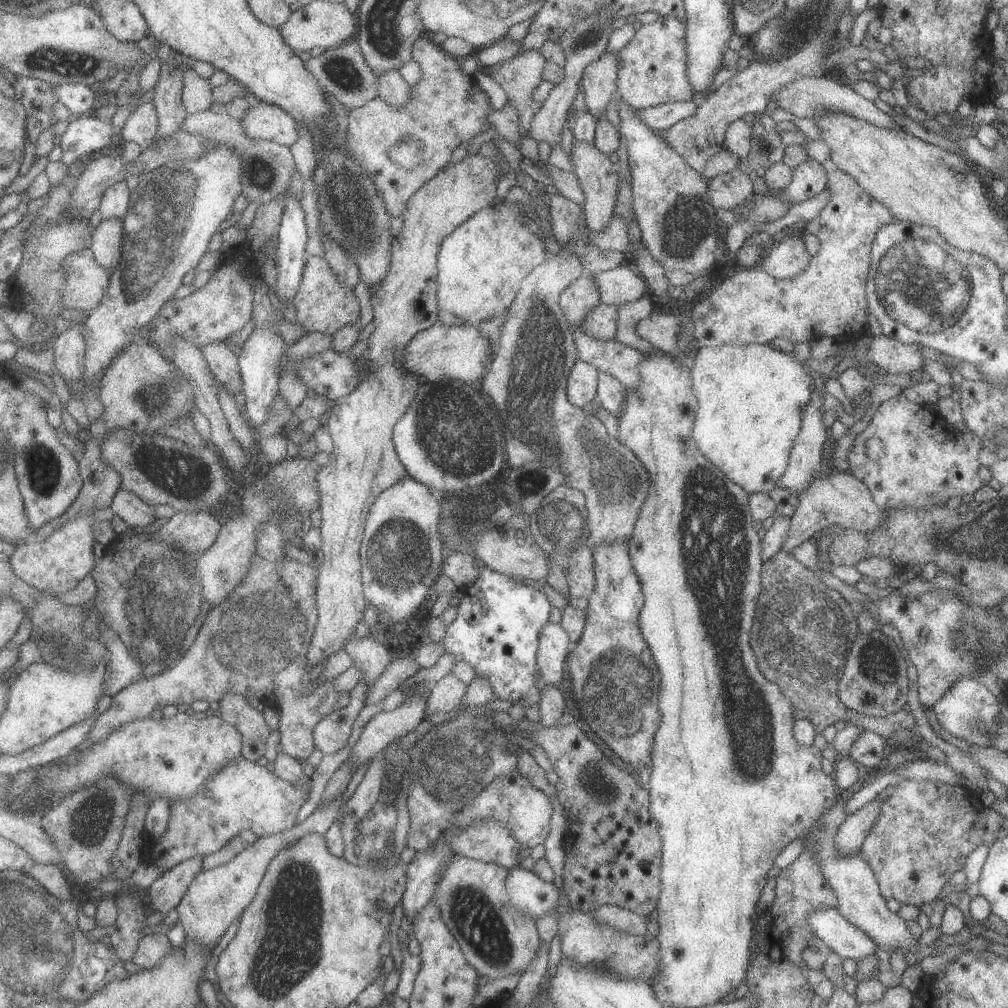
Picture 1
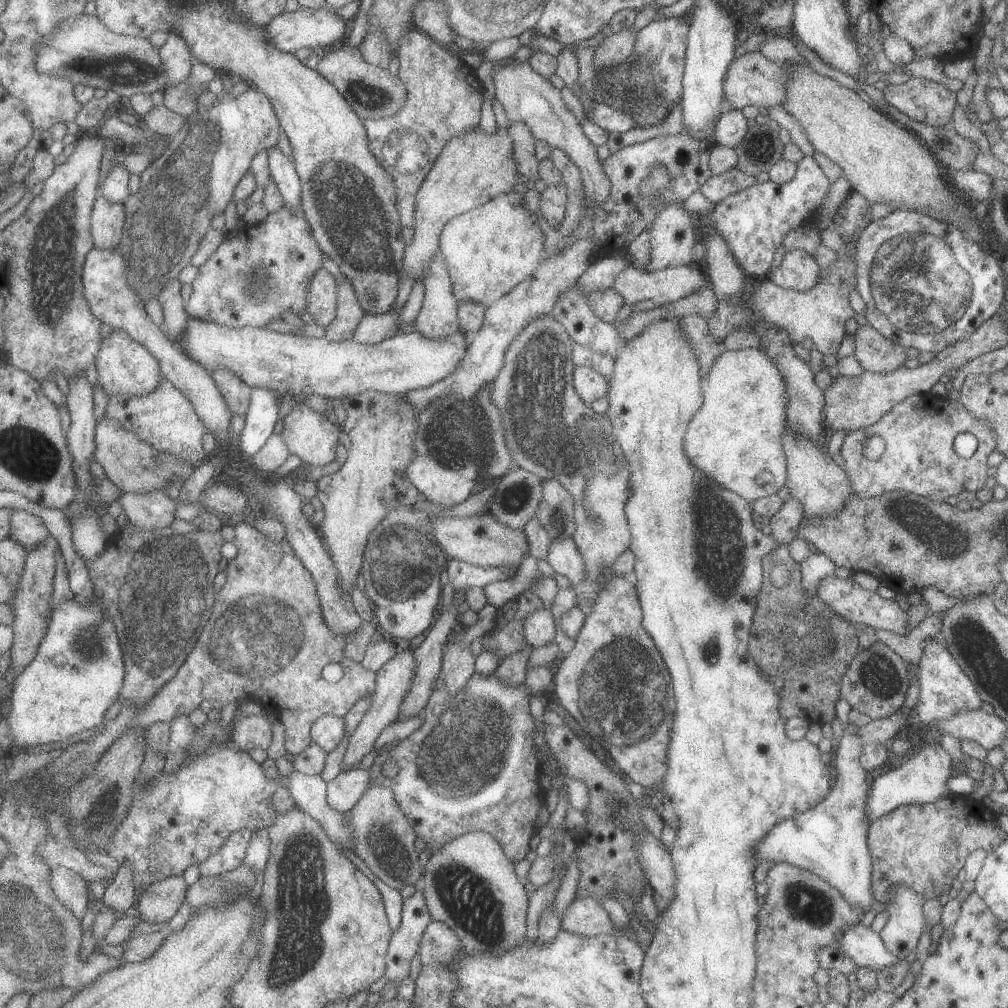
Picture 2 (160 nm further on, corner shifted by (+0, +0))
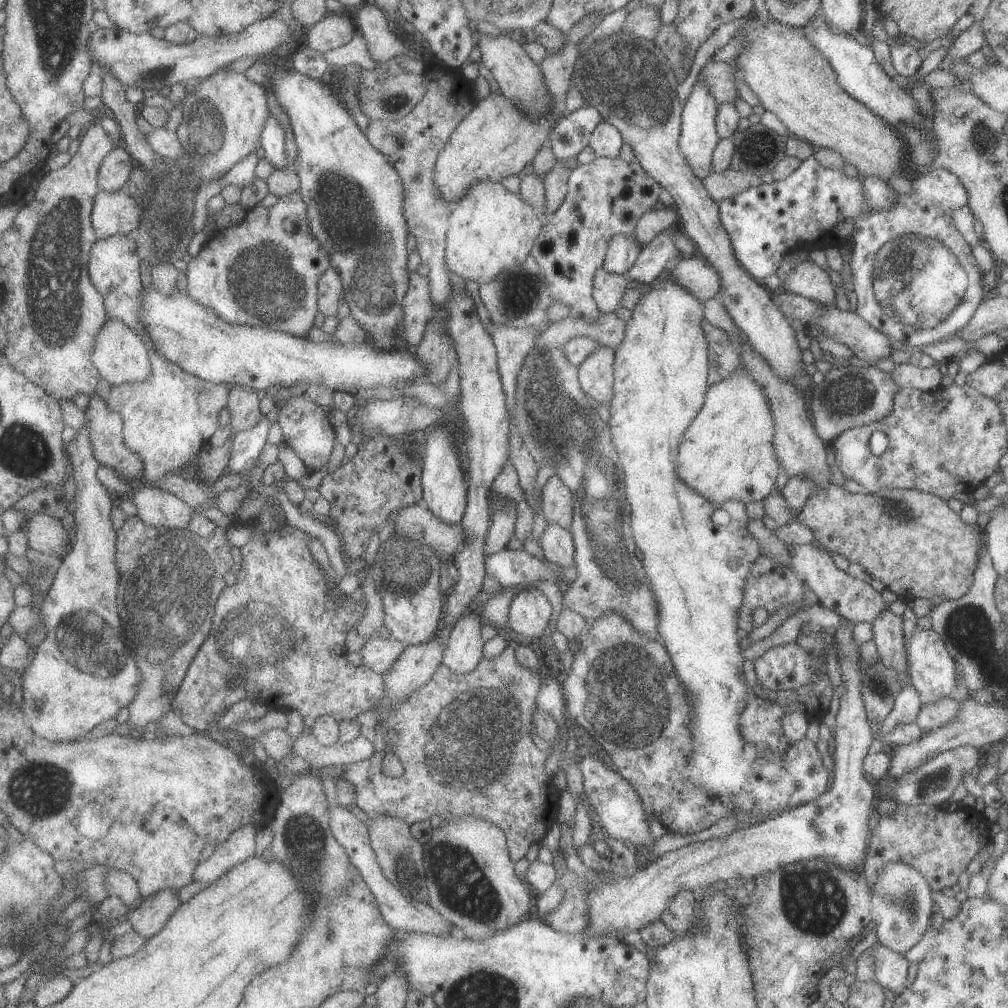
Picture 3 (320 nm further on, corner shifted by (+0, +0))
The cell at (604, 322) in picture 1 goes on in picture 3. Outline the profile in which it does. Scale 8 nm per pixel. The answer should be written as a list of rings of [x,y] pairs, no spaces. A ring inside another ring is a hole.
[[[599,265],[592,278],[592,297],[601,313],[614,312],[620,305],[623,292],[627,290],[627,278],[624,275],[607,272]]]

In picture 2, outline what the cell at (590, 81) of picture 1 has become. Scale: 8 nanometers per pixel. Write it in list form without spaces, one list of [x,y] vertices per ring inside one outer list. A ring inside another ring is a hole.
[[[621,29],[619,32],[606,32],[603,41],[592,56],[592,66],[595,71],[614,65],[631,56],[636,41],[633,29]]]

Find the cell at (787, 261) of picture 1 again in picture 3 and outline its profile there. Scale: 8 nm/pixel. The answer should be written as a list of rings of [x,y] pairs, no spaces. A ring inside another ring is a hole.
[[[812,260],[801,262],[798,266],[793,268],[788,278],[785,280],[783,290],[794,295],[802,296],[807,300],[818,303],[823,306],[835,306],[835,285],[831,283],[826,269],[820,268]]]

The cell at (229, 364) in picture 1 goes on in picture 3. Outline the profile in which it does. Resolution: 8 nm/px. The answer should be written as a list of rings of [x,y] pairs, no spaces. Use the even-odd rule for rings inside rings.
[[[231,385],[228,408],[231,425],[235,431],[248,431],[261,420],[261,400],[253,389],[243,385]]]

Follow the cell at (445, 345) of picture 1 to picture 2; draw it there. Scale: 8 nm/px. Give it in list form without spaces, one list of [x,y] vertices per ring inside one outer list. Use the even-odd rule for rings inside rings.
[[[190,316],[186,331],[178,338],[180,344],[183,346],[182,350],[187,353],[193,360],[200,362],[209,372],[213,372],[221,369],[229,369],[238,374],[249,386],[253,388],[267,389],[273,391],[278,396],[291,395],[299,396],[299,394],[318,394],[326,398],[333,399],[339,397],[344,400],[348,396],[358,395],[367,391],[379,391],[382,393],[393,395],[404,395],[407,391],[413,389],[424,389],[430,386],[430,384],[437,383],[438,380],[445,378],[456,370],[461,360],[465,359],[466,352],[469,350],[469,345],[466,342],[465,334],[461,331],[457,331],[447,338],[440,339],[439,341],[431,341],[419,334],[416,330],[409,331],[407,333],[401,333],[396,337],[384,340],[383,342],[375,344],[358,343],[353,341],[336,342],[330,341],[327,337],[304,337],[301,335],[294,335],[293,333],[279,333],[270,330],[267,327],[254,327],[251,325],[244,326],[243,328],[231,328],[213,321],[204,321],[203,319],[194,319]]]

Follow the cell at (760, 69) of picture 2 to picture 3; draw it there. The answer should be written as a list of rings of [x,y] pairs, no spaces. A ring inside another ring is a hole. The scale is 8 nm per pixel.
[[[707,60],[698,72],[697,80],[709,89],[717,104],[733,103],[734,98],[738,98],[734,85],[735,69],[738,69],[736,63]]]

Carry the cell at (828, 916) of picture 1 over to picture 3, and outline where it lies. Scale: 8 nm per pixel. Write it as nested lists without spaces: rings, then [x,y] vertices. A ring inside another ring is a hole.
[[[877,942],[872,948],[874,976],[883,989],[889,989],[894,996],[905,988],[908,961],[903,955],[888,950]]]

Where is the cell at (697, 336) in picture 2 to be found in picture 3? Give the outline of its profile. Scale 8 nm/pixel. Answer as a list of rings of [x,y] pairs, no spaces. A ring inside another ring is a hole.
[[[704,318],[701,323],[708,348],[707,384],[711,386],[727,375],[743,368],[736,348],[729,342],[727,334]]]

